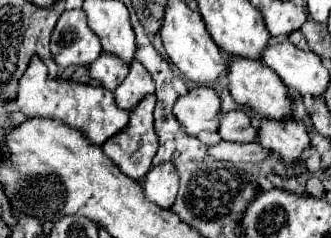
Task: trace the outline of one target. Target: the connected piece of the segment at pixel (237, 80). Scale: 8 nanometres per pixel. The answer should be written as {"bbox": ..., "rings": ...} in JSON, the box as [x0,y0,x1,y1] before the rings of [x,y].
{"bbox":[228,57,294,119],"rings":[[[230,57],[228,59],[228,89],[232,99],[238,105],[248,105],[262,117],[284,119],[292,113],[292,107],[294,107],[292,99],[288,97],[286,85],[262,61],[252,61],[246,57]]]}

